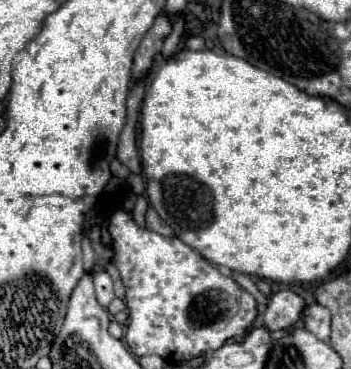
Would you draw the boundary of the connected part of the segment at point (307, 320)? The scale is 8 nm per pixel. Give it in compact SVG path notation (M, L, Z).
M315 303L305 307L303 311L303 323L305 329L311 331L317 339L329 343L329 335L331 335L331 313L327 307Z

